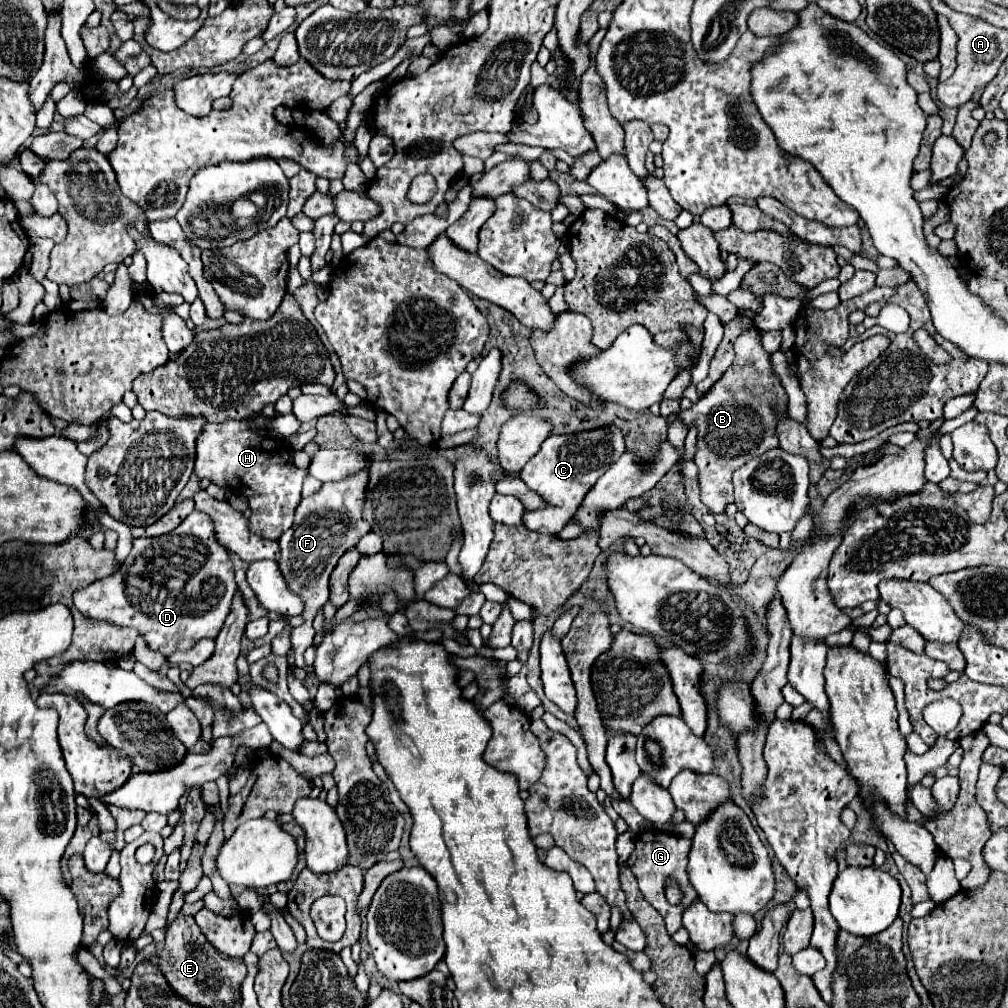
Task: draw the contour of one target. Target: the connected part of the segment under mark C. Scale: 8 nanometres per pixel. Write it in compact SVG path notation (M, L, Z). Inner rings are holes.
M614 425L576 435L550 435L542 443L540 451L520 471L520 479L528 485L528 489L538 493L546 505L535 511L526 510L523 525L531 531L558 534L574 517L588 489L624 455L624 451L622 431Z

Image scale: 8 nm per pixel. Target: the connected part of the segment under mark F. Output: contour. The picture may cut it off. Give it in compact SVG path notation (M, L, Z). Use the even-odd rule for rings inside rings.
M368 469L364 473L354 473L352 477L344 477L340 481L324 483L314 495L300 501L296 507L294 527L290 527L280 537L280 571L288 581L294 593L300 593L306 609L302 613L304 625L292 629L292 649L296 655L296 665L312 673L312 667L304 663L304 651L314 641L314 627L312 619L316 617L318 609L328 601L330 595L330 573L336 567L336 561L352 549L366 533L370 533L368 521L362 517L364 493L368 487Z

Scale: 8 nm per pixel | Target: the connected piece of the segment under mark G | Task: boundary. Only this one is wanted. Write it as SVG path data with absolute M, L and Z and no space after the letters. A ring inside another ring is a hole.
M648 831L644 835L640 835L636 839L636 847L634 847L634 853L628 861L636 881L638 881L638 887L644 895L644 899L656 907L656 911L660 911L660 915L664 917L664 923L666 923L666 931L670 935L674 935L680 927L682 927L682 913L684 913L684 907L690 905L690 901L696 901L696 891L692 889L692 883L688 881L688 873L686 873L686 863L688 863L688 853L690 853L690 847L692 847L692 841L690 839L684 839L684 837L678 837L678 835L666 835L666 833L660 833L660 831ZM666 877L674 877L682 891L684 891L684 899L680 905L670 905L666 901L666 895L664 895L664 881Z

